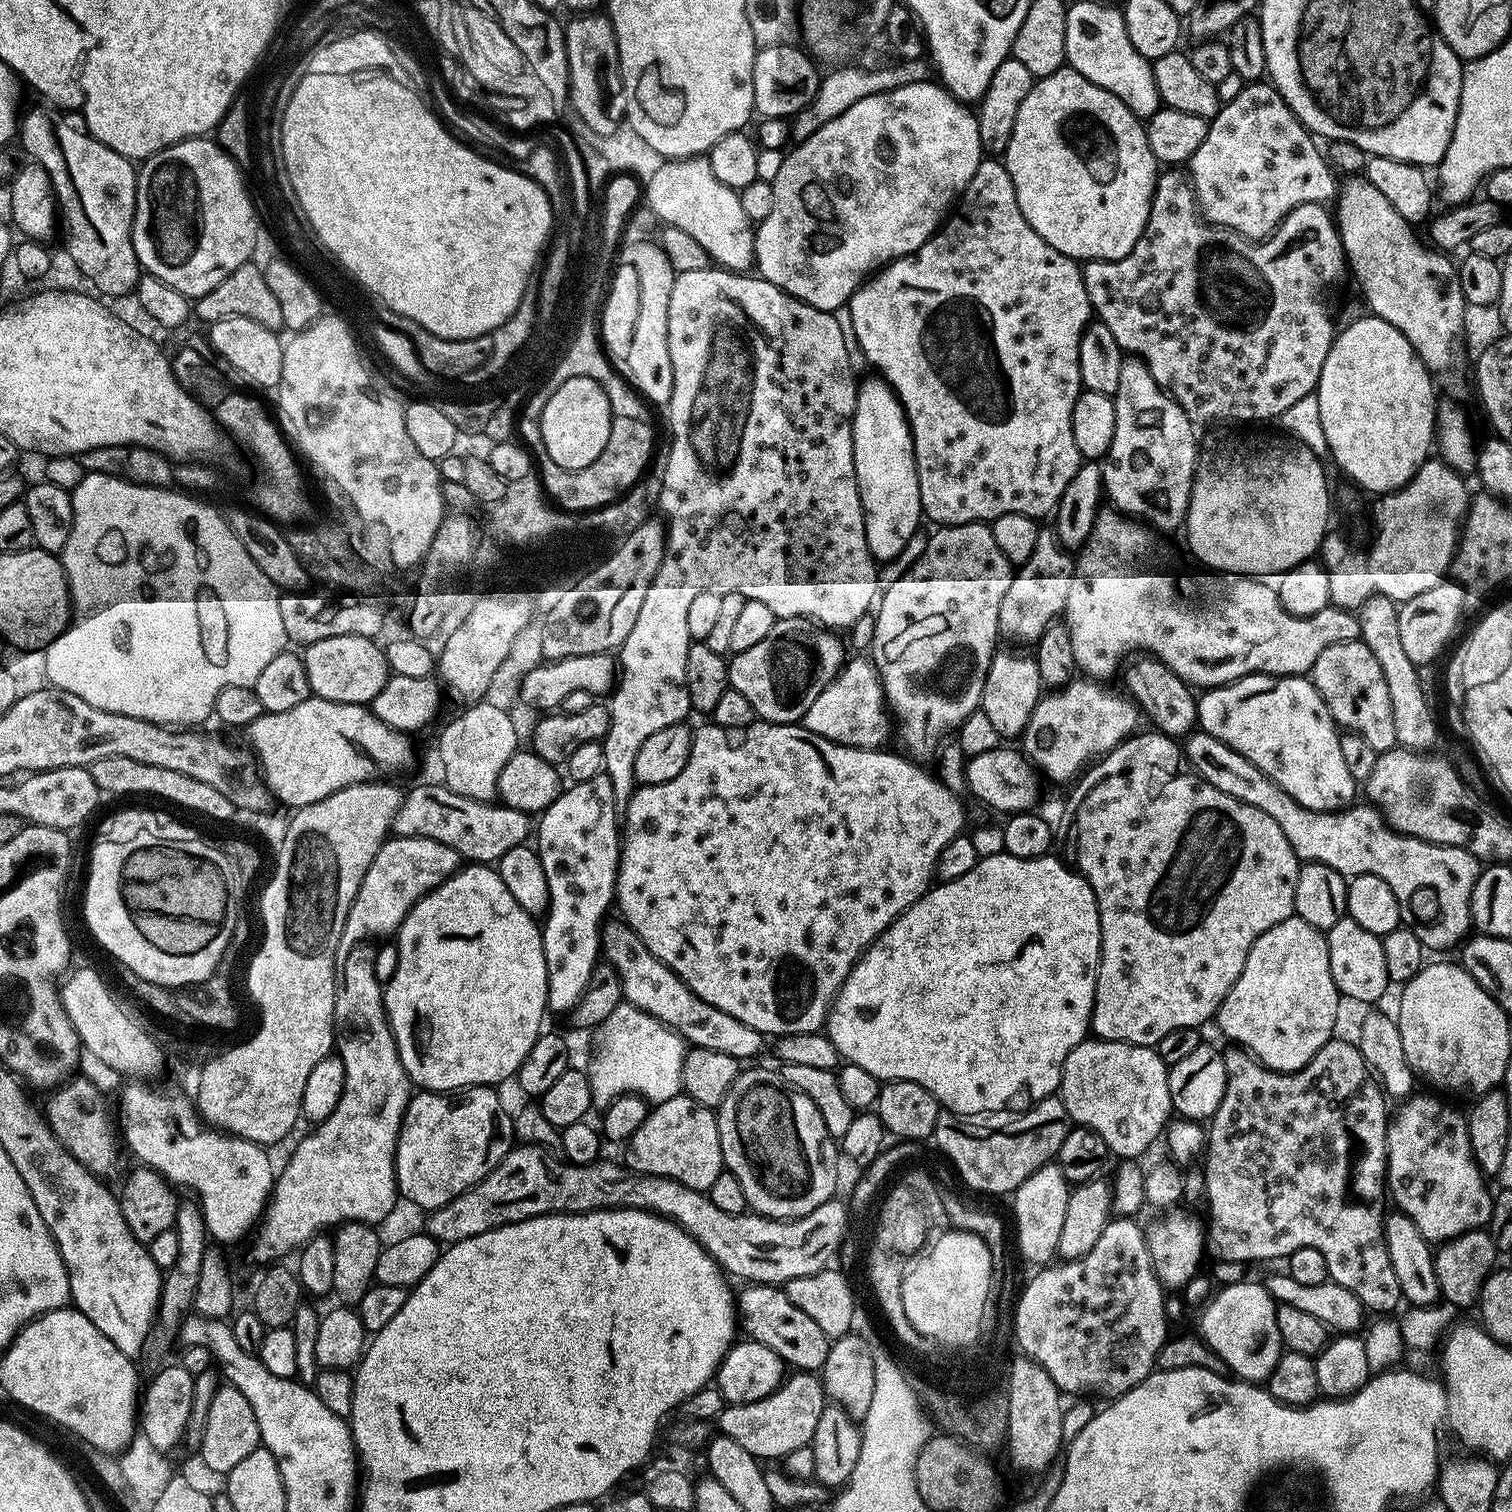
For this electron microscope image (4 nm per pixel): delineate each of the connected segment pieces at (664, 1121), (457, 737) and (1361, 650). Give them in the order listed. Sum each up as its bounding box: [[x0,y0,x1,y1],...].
[[626,1094,725,1190],[440,702,518,800],[1310,640,1397,754]]

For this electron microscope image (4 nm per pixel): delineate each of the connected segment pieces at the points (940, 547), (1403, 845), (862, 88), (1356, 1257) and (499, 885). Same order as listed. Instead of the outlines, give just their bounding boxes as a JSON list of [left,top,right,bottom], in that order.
[[870,523,1014,753],[1182,730,1482,949],[789,58,934,143],[1204,1039,1402,1314],[383,862,548,1094]]

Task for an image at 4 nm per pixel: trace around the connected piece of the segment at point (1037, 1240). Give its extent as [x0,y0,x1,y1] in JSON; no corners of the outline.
[1012,1162,1069,1266]

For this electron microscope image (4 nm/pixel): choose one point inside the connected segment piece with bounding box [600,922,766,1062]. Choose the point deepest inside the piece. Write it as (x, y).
(647, 983)

